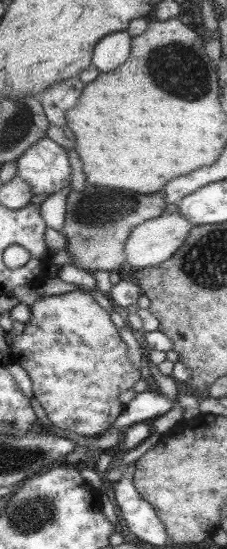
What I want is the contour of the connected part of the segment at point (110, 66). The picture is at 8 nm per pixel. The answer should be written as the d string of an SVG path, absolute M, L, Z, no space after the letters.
M127 31L107 33L94 46L90 62L98 72L109 72L122 65L129 56L131 37Z

